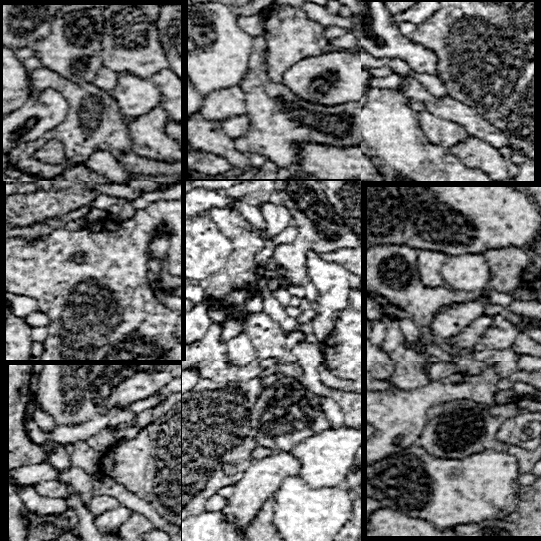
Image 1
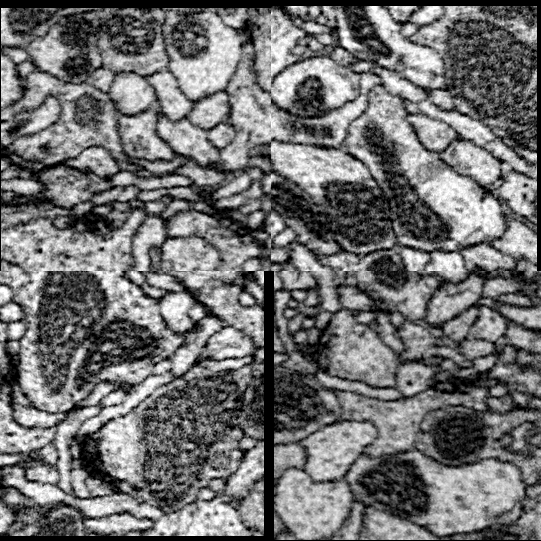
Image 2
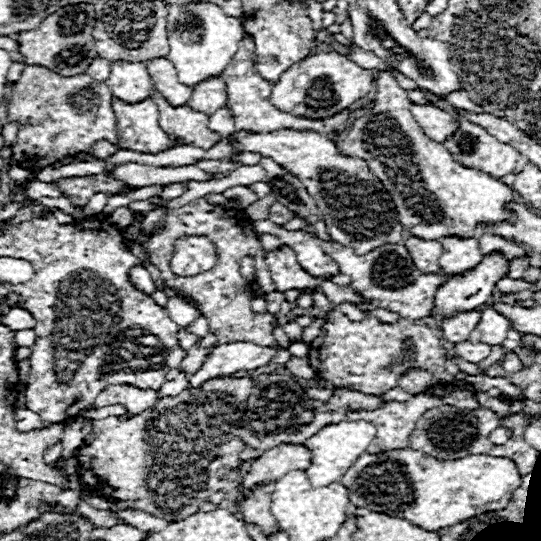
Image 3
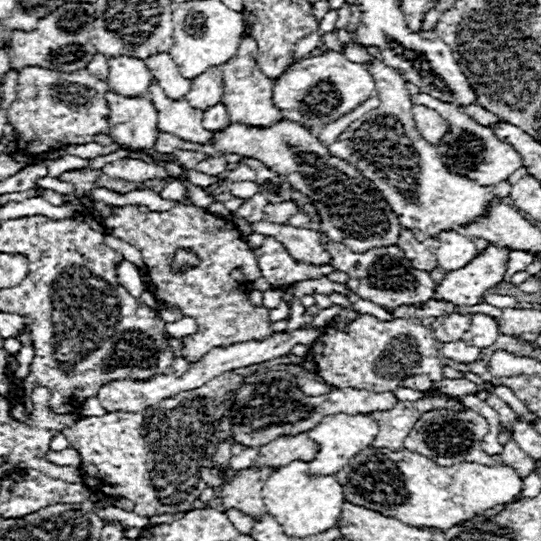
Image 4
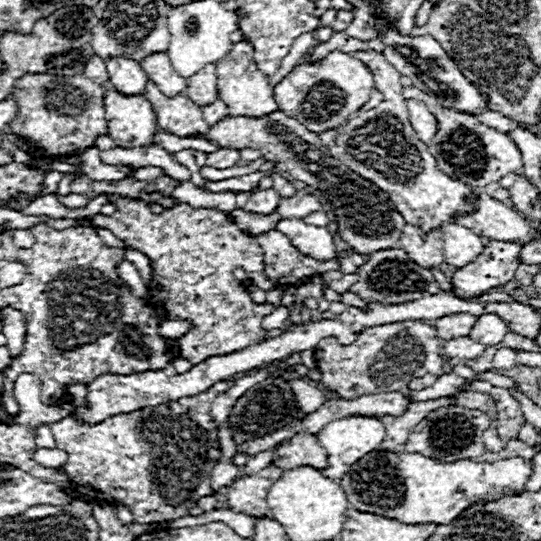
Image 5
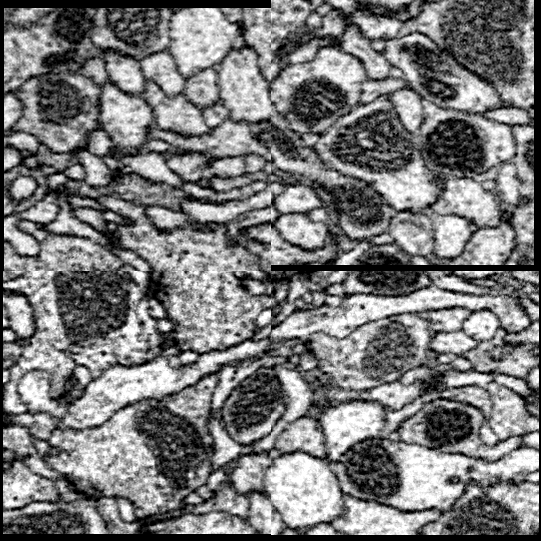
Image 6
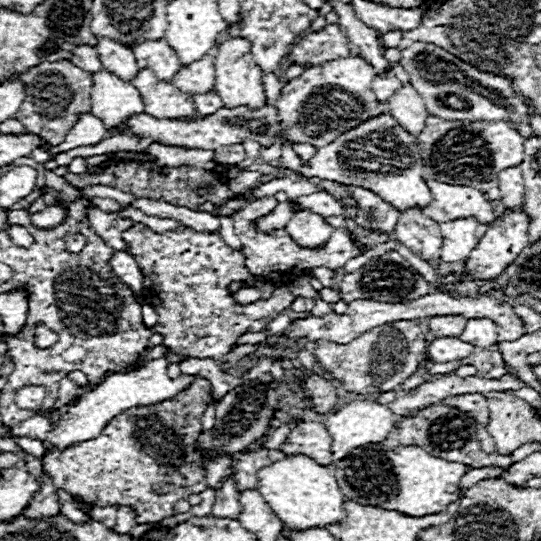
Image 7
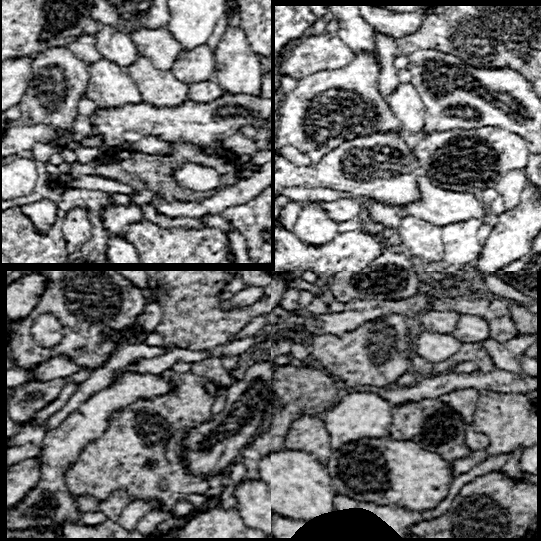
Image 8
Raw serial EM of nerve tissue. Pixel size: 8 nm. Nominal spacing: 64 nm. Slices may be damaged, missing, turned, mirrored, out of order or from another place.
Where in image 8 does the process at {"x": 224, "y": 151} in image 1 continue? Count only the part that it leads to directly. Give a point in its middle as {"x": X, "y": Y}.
{"x": 159, "y": 87}

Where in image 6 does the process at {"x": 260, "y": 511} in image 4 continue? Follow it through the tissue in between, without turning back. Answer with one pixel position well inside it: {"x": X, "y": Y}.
{"x": 247, "y": 475}

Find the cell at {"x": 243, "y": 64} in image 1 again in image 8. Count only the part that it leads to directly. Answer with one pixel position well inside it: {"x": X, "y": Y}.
{"x": 197, "y": 4}

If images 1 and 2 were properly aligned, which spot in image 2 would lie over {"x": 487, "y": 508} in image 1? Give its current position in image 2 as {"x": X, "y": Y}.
{"x": 490, "y": 520}

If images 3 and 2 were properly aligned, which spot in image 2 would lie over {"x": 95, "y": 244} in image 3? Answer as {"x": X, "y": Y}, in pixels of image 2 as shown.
{"x": 89, "y": 245}

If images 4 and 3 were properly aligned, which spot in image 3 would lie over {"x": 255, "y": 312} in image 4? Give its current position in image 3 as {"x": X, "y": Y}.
{"x": 256, "y": 313}

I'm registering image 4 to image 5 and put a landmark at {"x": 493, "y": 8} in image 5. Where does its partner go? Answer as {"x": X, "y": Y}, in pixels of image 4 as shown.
{"x": 503, "y": 12}

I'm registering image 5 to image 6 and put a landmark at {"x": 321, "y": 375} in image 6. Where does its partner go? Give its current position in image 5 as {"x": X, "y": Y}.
{"x": 327, "y": 384}

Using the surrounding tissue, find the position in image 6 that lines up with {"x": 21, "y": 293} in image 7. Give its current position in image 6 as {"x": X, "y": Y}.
{"x": 23, "y": 286}

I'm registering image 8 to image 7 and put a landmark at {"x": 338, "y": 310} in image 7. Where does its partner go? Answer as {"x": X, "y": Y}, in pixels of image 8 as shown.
{"x": 333, "y": 307}

